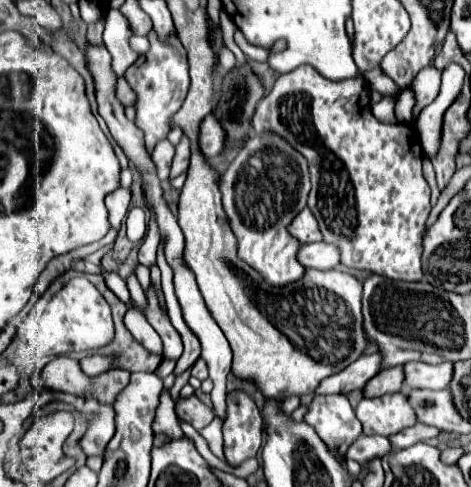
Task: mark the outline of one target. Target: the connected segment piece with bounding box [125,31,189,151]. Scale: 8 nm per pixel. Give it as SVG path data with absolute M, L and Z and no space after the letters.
M151 31L149 33L151 41L151 51L147 55L141 55L133 67L125 71L125 81L131 85L131 89L137 93L137 127L143 129L145 133L145 145L149 151L167 137L169 133L169 117L181 107L187 89L189 89L189 73L187 73L187 57L185 49L177 39L171 39L173 47L167 47L157 41L157 35Z

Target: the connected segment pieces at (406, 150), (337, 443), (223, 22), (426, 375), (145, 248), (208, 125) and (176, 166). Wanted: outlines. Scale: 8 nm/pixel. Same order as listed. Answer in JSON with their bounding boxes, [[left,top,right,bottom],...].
[[253,65,431,281],[305,395,361,455],[220,10,245,63],[405,363,453,389],[139,215,159,267],[199,113,225,159],[170,136,191,179]]

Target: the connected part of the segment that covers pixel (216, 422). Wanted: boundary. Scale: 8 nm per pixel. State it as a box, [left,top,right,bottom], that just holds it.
[199,417,226,461]

